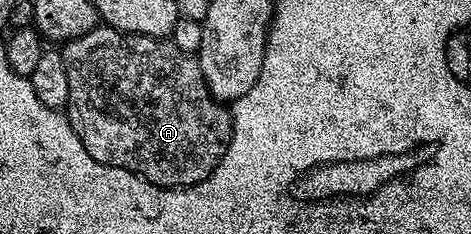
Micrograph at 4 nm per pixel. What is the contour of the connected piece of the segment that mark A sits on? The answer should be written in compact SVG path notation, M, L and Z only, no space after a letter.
M98 25L95 29L91 29L91 33L78 39L70 39L64 44L63 54L67 65L67 85L69 86L67 118L79 141L83 141L87 153L91 153L95 161L106 163L109 167L127 169L132 175L137 175L156 187L194 187L197 183L202 183L217 168L217 163L225 155L227 145L233 136L233 116L230 108L214 99L213 94L209 92L201 72L201 64L194 56L183 53L169 39L156 39L128 31L116 31L111 25Z

